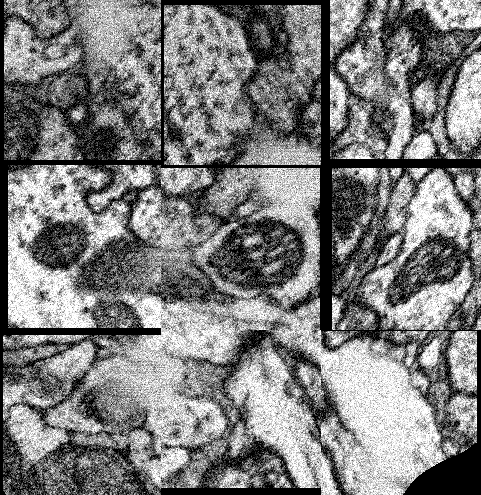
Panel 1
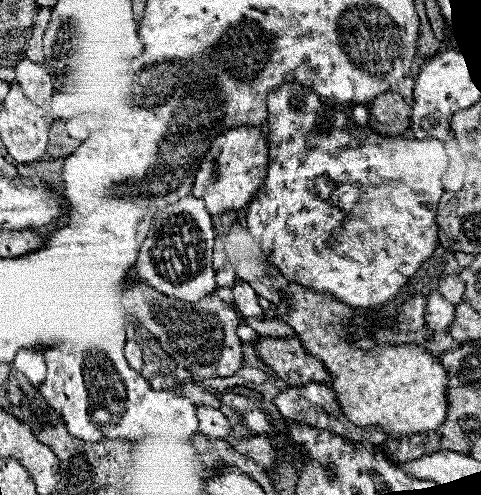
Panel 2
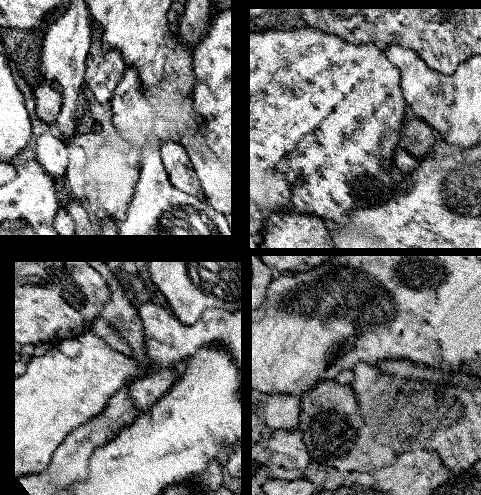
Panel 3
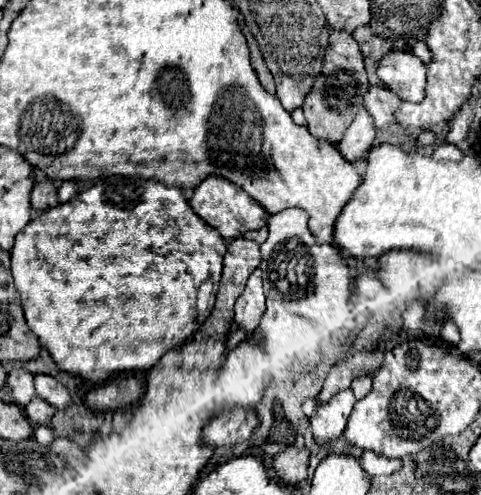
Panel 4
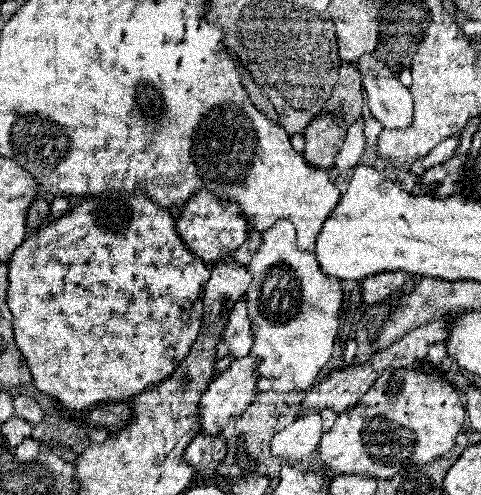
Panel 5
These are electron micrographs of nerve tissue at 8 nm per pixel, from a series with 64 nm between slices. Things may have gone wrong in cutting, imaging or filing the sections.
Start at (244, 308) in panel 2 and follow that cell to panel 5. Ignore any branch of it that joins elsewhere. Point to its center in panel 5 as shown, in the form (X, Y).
(239, 335)

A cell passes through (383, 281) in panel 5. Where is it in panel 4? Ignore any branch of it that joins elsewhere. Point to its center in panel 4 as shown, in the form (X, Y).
(398, 268)

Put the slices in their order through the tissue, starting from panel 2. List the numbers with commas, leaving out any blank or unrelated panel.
2, 1, 3, 4, 5

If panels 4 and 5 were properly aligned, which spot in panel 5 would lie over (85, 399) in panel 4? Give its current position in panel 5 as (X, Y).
(68, 418)

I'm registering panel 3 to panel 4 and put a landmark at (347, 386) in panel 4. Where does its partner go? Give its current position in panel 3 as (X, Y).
(71, 205)

